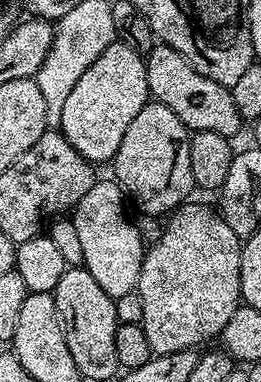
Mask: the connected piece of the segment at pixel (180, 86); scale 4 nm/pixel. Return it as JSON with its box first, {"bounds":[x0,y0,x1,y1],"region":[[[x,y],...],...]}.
{"bounds":[145,43,243,138],"region":[[[154,43],[152,50],[145,56],[145,69],[150,97],[156,103],[167,106],[167,110],[171,110],[171,114],[175,114],[175,118],[179,118],[179,122],[183,122],[190,133],[211,130],[215,134],[233,138],[243,127],[239,110],[235,110],[232,91],[199,74],[195,66],[191,66],[187,58],[183,58],[183,54],[171,46]]]}

